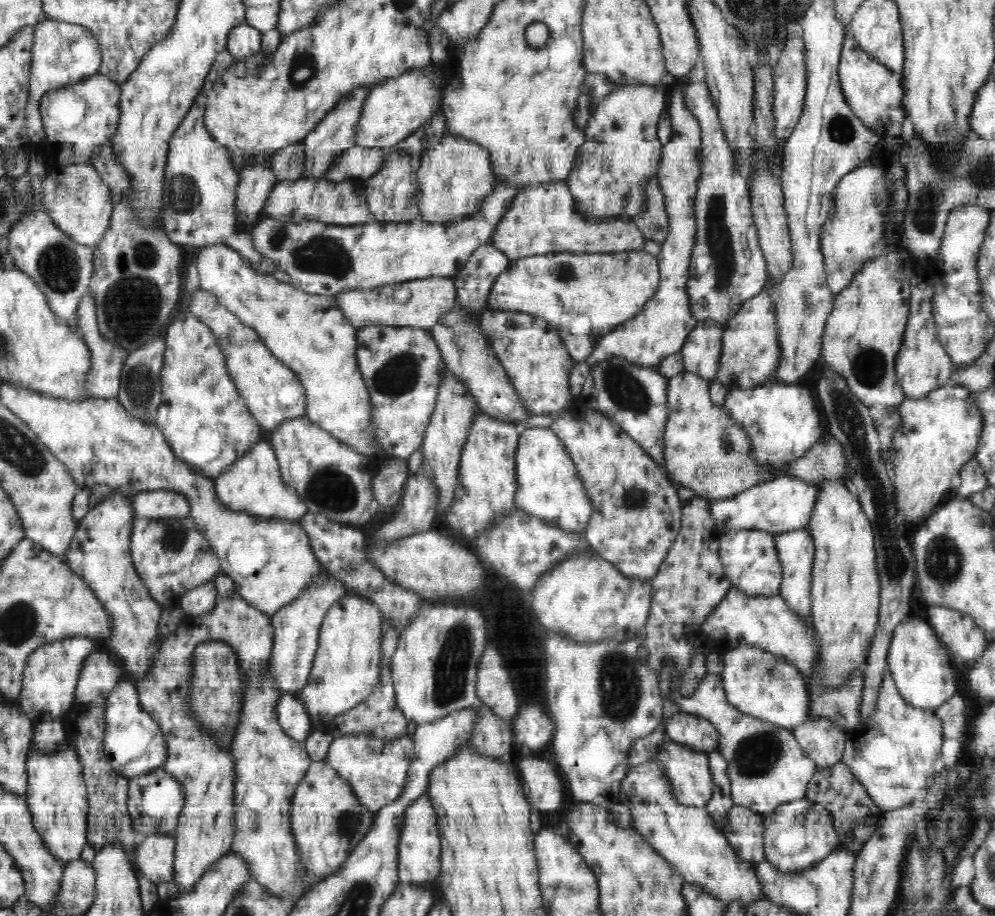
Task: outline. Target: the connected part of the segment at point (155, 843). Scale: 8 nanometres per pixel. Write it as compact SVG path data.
M147 835L147 838L135 847L135 866L148 880L158 884L170 882L173 879L173 862L175 857L176 841L172 835Z

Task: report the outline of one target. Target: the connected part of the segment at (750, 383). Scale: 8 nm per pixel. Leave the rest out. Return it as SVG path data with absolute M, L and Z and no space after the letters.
M767 290L745 300L732 320L725 324L717 378L728 389L748 390L770 383L780 366L776 302Z

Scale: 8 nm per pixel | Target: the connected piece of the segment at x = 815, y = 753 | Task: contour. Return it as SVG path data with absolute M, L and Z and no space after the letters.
M811 718L793 729L800 748L820 769L834 766L842 760L848 732L822 718Z

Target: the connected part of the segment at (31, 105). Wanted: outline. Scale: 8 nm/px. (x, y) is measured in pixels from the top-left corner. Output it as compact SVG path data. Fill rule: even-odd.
M40 20L33 28L32 62L29 80L29 96L26 102L26 128L31 143L43 142L45 130L40 114L44 95L78 82L99 72L102 53L93 34L81 24L70 24L59 20Z

